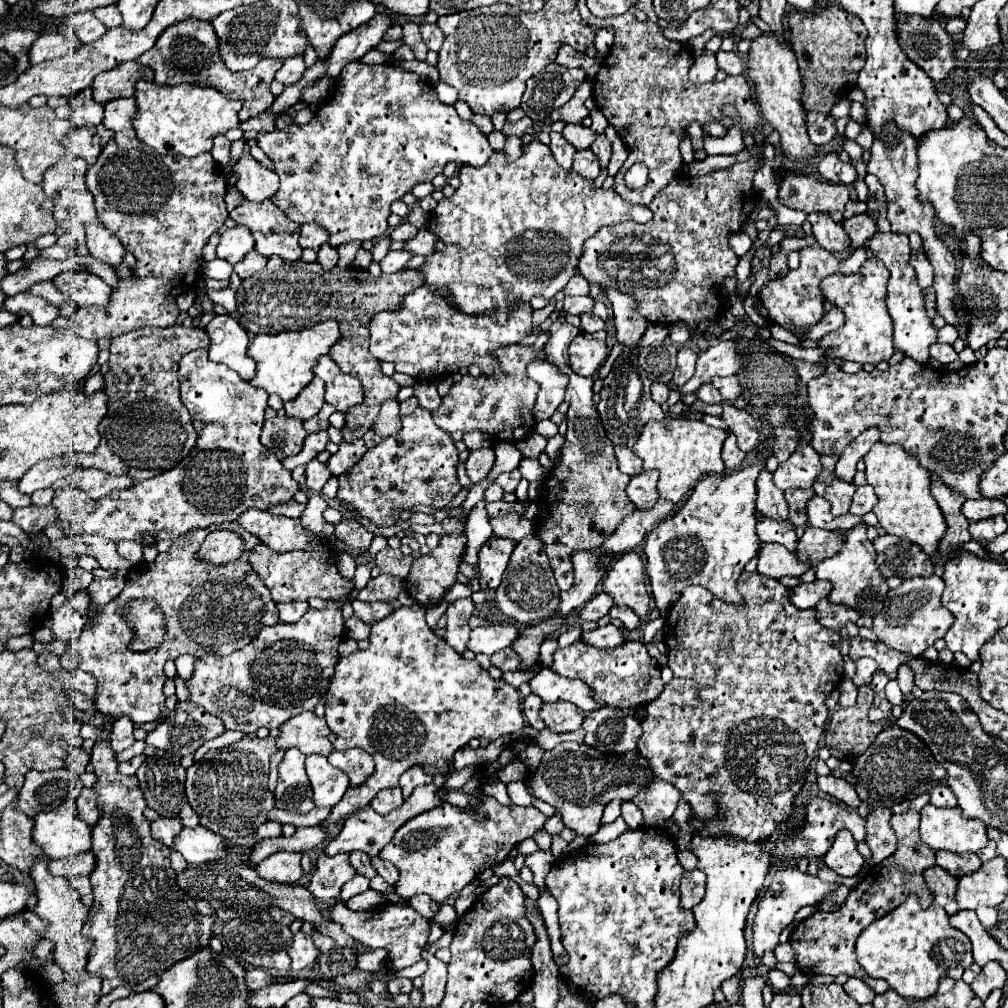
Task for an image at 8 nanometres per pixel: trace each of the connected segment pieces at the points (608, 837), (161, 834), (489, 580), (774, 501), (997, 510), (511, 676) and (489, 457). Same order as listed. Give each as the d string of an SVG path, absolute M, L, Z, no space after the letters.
M619 817L619 819L615 819L613 823L609 823L609 825L601 825L599 827L599 831L591 837L595 843L609 843L609 841L613 841L617 835L621 835L623 831L627 831L627 823Z
M159 817L157 821L151 823L151 831L157 841L161 841L167 847L173 847L173 839L177 837L177 833L181 833L181 821L177 823L177 819Z
M493 537L479 549L481 579L487 583L487 587L491 591L495 591L499 587L503 571L507 569L507 561L511 557L513 547L515 547L515 543L511 539Z
M767 469L757 477L757 509L765 517L773 517L777 521L787 521L787 501L783 497L783 491L773 485L773 477Z
M967 499L961 511L969 521L981 521L995 515L1005 515L1007 507L1003 499Z
M540 664L534 667L531 671L528 672L505 672L503 673L503 680L509 685L518 688L521 684L529 682L539 671L544 667Z
M491 447L475 449L469 453L469 457L465 461L465 471L473 483L479 483L487 477L493 463L495 463L495 451Z

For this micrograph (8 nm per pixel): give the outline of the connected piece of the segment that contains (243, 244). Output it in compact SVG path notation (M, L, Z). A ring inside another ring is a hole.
M237 225L233 229L227 229L221 235L219 245L217 245L217 257L235 265L251 249L253 249L253 235L249 233L249 229L245 229L245 225Z

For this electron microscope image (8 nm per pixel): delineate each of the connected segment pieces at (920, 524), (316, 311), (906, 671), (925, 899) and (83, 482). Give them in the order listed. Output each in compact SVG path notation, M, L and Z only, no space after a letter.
M875 443L871 451L863 457L865 461L865 477L867 483L875 489L879 503L873 507L873 513L879 519L879 525L889 533L897 537L905 537L913 543L917 543L927 555L933 555L937 551L939 539L945 535L945 517L933 499L929 485L929 471L921 469L917 465L915 457L909 457L901 445L885 445Z
M269 257L269 263L261 273L241 281L235 295L235 319L251 335L299 331L301 327L309 327L325 319L335 319L339 323L343 337L331 347L329 357L341 367L343 373L357 377L365 389L363 403L349 409L345 415L345 427L341 429L345 441L355 441L361 439L371 427L381 403L385 399L397 399L401 389L391 377L381 373L379 361L369 353L369 321L381 311L401 309L405 295L413 293L413 289L421 285L421 275L415 269L397 271L393 275L383 273L375 279L369 271L361 271L359 277L357 269L335 267L333 271L325 271L319 263L289 263L281 257Z
M901 665L897 679L899 679L899 687L901 687L903 695L907 697L911 693L911 689L913 689L913 671L907 665Z
M919 813L893 815L891 827L895 829L895 833L899 837L899 849L885 861L877 863L871 869L871 873L867 873L867 877L861 883L857 883L851 897L847 897L845 907L841 907L835 913L815 913L815 915L807 917L805 921L801 921L797 929L793 929L789 943L797 953L797 967L801 973L805 973L805 975L833 975L833 977L845 973L845 975L861 979L875 993L885 993L889 989L889 985L883 979L873 979L861 969L861 965L857 963L855 951L853 951L853 943L857 941L859 933L867 925L871 925L875 919L893 911L893 907L901 905L905 901L905 897L909 897L911 893L915 893L921 899L921 907L929 907L933 903L933 893L929 893L929 887L925 885L923 871L935 865L933 849L929 849L929 845L925 845L917 833Z
M83 467L73 469L73 473L67 477L67 481L69 481L69 485L83 489L91 499L101 499L103 495L107 495L115 489L129 489L133 485L133 479L129 475L113 477L105 471L83 469Z

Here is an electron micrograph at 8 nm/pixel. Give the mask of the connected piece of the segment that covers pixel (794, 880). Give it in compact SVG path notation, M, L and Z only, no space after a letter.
M787 867L783 871L777 871L759 899L759 909L757 909L755 923L753 923L753 951L755 951L755 955L761 957L765 951L773 951L779 943L781 931L795 919L795 913L805 905L815 905L815 903L823 901L829 893L833 893L833 889L837 889L835 883L823 883L819 877L801 873L797 867Z

